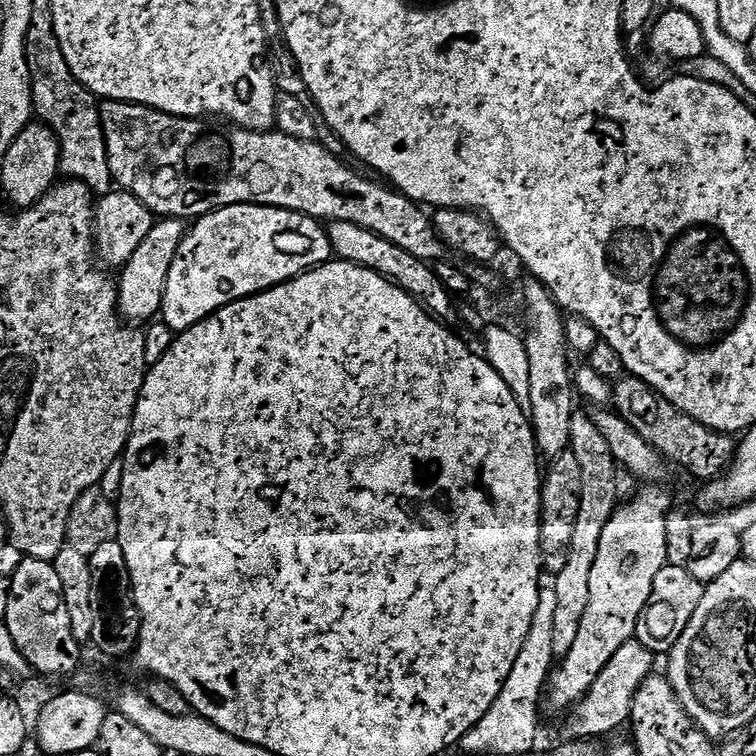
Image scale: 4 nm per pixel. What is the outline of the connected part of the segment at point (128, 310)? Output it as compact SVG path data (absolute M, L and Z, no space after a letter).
M175 218L157 219L150 234L146 234L142 241L142 246L138 246L138 250L134 250L134 254L119 269L118 312L123 319L130 322L148 322L155 317L155 312L157 315L163 309L166 278L170 278L170 266L174 266L178 246L184 241L185 235L185 221Z

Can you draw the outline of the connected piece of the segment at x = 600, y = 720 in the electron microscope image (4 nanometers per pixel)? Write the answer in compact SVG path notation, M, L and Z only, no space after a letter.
M635 638L627 640L614 653L614 658L610 658L606 670L598 674L598 682L594 682L594 686L590 686L576 707L567 713L563 739L568 742L592 742L597 739L595 736L608 736L618 731L623 724L625 727L632 715L634 694L638 694L642 682L653 675L652 660L654 654L646 650L646 646L642 646Z

